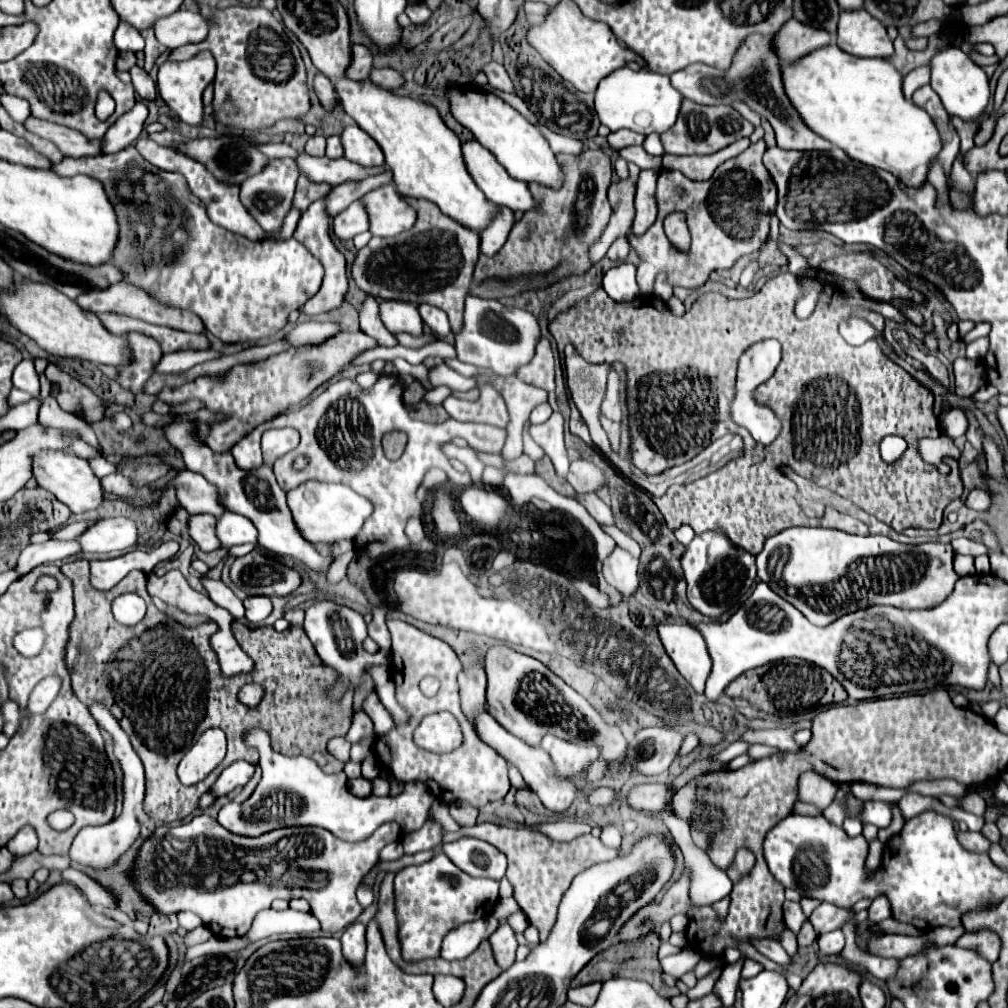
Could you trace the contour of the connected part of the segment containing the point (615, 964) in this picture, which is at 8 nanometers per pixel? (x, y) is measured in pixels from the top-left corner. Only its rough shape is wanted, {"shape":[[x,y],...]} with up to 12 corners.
{"shape":[[659,934],[619,942],[597,954],[571,982],[583,986],[611,976],[649,982],[677,996],[661,978]]}

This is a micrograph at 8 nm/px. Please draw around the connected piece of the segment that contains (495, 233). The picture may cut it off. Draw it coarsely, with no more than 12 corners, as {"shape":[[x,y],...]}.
{"shape":[[499,206],[493,224],[481,232],[481,254],[501,250],[515,222],[513,210]]}

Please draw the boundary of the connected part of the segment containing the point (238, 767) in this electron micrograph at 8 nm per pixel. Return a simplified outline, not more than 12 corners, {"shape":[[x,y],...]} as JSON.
{"shape":[[233,762],[211,792],[225,796],[245,786],[255,772],[253,764]]}

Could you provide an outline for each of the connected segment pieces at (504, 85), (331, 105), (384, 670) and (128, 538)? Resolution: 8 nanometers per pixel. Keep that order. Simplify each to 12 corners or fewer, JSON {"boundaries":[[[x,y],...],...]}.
{"boundaries":[[[501,64],[483,68],[491,88],[515,94],[513,82]],[[317,74],[315,94],[331,112],[339,106],[331,80]],[[369,666],[381,702],[395,722],[407,712],[395,700],[395,684],[387,666]],[[103,518],[77,540],[81,552],[137,544],[129,518]]]}

